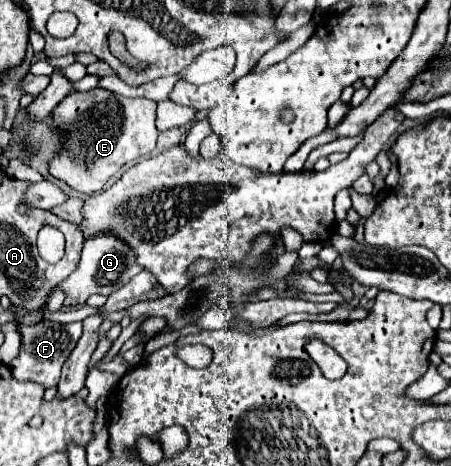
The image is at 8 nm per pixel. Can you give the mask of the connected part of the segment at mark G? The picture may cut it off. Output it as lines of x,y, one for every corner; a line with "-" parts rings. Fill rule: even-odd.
99,232
85,240
83,254
81,254
77,268
55,288
65,292
65,296
67,296
65,304
85,304
85,300
93,294
111,296
113,292
119,290
119,286
125,286
141,270
143,270
143,266
137,264
137,258
135,258
135,252
131,250
131,246
127,246
113,232

